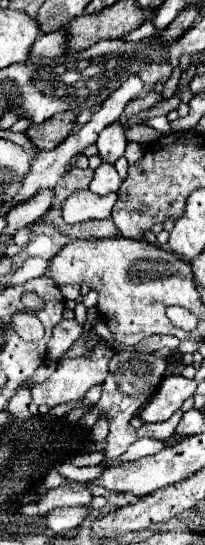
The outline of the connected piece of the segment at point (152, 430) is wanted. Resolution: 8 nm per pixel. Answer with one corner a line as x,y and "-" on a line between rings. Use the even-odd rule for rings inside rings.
117,352
109,364
109,376
103,382
103,394
97,406
85,414
81,420
83,424
93,424
97,416
103,416
109,420
109,436
107,436
107,448
105,448
105,458
117,458
121,456
129,444
141,437
152,438
156,440
169,440
174,435
175,428
183,415
181,409
177,410
171,418
166,421
145,425
139,429
133,428
129,422
133,416
137,416
137,410
153,396
157,386
161,384
161,378
167,368
167,356
159,358
155,354
123,354
-
161,434
161,436
159,436

